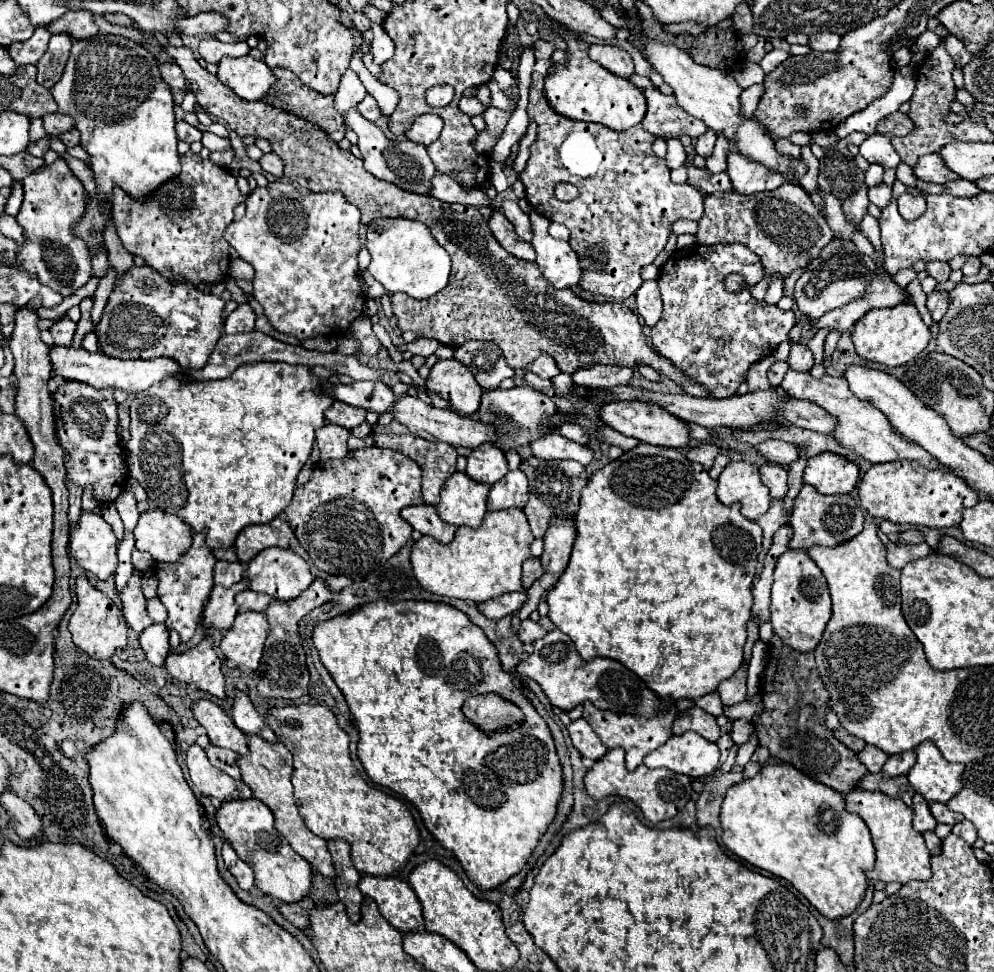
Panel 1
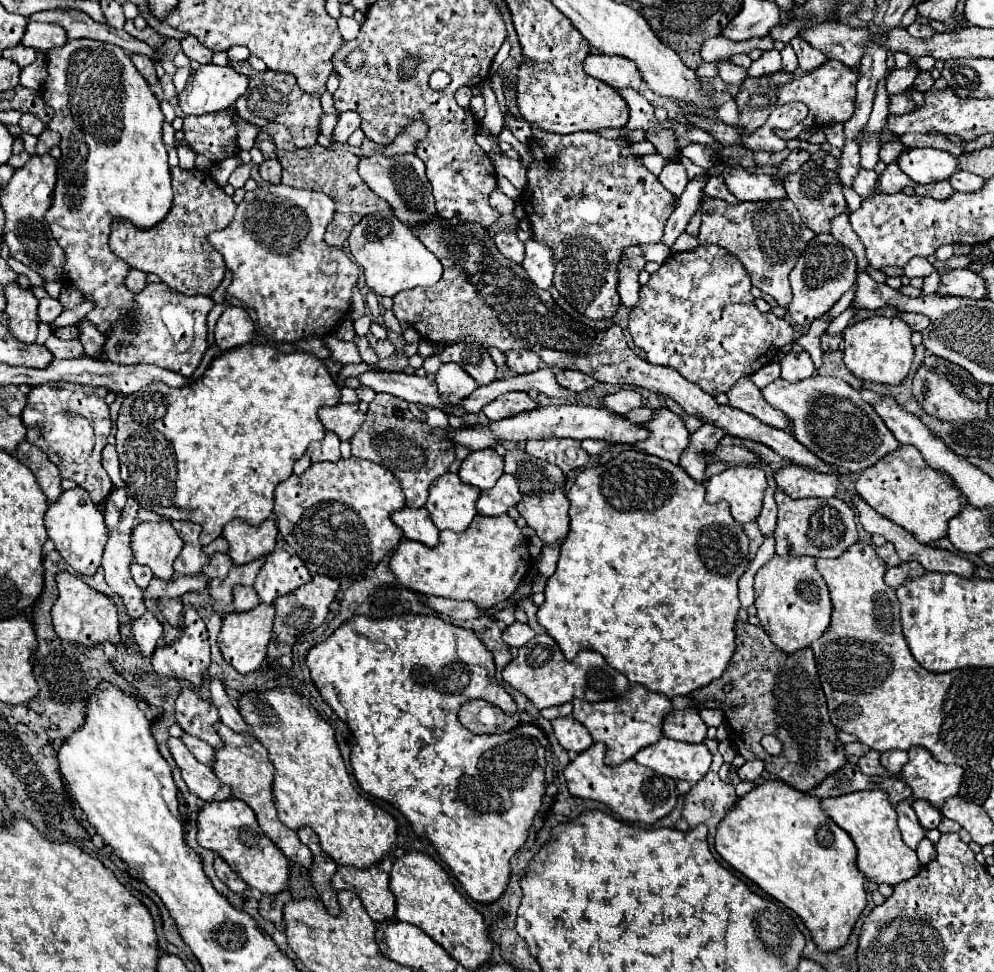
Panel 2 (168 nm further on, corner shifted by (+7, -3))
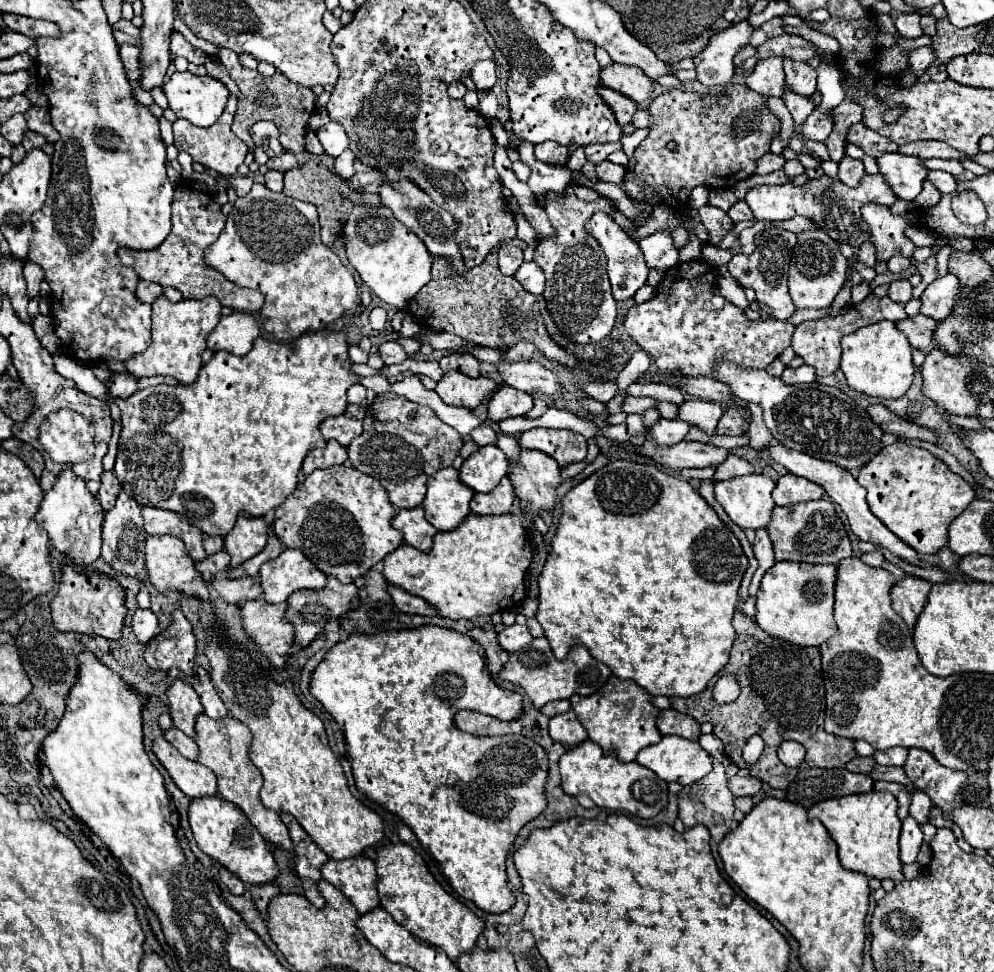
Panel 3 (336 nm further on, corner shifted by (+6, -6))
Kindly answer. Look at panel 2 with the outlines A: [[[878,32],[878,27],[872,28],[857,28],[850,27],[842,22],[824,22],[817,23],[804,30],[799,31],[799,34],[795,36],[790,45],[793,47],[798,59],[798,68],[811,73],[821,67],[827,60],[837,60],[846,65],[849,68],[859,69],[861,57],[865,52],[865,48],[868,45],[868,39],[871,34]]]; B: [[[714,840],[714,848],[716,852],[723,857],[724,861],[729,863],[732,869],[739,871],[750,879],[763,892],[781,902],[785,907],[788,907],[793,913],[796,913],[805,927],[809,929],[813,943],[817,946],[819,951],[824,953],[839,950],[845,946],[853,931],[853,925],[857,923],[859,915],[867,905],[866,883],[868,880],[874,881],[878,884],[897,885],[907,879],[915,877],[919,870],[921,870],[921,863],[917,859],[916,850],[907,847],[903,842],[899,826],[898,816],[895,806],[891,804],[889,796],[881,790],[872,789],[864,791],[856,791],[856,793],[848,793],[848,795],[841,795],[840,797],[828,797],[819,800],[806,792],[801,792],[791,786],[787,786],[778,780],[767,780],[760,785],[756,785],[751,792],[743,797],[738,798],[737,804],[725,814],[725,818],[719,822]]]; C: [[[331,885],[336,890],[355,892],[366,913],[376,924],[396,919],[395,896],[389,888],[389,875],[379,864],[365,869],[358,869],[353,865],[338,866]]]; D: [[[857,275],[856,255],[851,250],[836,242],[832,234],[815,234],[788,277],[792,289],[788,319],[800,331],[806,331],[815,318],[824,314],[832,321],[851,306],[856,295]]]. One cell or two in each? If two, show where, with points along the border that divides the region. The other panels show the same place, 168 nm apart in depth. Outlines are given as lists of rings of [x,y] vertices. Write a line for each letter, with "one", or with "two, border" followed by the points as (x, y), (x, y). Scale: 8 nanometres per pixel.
A: two, border (795, 36), (804, 39), (820, 50), (827, 59)
B: two, border (820, 800), (820, 808), (852, 840), (856, 849), (856, 868), (867, 880)
C: one
D: two, border (855, 286), (853, 285), (847, 290), (826, 313)

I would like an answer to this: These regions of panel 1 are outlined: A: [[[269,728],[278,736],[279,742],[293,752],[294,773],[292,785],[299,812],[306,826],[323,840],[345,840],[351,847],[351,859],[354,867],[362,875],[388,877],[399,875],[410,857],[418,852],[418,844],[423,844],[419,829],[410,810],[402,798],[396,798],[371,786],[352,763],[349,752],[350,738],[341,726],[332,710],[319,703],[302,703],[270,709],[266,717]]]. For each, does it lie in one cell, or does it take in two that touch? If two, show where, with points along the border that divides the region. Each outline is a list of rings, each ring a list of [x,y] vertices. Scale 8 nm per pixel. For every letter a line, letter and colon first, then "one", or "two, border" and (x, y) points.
A: one

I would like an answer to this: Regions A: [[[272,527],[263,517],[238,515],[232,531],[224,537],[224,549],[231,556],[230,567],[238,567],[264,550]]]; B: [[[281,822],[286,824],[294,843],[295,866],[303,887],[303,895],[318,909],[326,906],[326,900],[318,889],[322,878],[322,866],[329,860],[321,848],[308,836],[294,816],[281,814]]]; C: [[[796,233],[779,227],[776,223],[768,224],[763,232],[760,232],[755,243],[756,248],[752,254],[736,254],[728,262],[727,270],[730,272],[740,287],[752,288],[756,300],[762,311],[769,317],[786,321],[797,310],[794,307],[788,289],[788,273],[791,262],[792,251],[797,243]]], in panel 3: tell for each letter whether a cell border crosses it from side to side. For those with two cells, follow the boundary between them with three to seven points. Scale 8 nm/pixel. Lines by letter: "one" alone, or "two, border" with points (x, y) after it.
A: one
B: one
C: one

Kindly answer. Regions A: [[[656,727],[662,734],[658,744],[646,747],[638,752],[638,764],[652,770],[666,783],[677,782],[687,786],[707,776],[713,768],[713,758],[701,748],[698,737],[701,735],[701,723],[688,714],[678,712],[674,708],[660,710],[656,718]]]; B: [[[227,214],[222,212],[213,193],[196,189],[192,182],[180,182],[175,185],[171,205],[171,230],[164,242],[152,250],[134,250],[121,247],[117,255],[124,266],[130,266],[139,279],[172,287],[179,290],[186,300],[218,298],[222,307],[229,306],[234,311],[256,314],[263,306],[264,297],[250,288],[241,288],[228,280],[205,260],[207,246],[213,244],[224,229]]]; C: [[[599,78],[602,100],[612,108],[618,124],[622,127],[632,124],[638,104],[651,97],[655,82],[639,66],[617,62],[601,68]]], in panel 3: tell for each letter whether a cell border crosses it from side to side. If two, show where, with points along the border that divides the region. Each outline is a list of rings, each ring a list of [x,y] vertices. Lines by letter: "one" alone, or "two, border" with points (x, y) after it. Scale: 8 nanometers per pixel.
A: two, border (662, 735), (675, 734), (697, 741)
B: one
C: two, border (601, 86), (604, 85), (619, 91), (630, 97), (637, 104)

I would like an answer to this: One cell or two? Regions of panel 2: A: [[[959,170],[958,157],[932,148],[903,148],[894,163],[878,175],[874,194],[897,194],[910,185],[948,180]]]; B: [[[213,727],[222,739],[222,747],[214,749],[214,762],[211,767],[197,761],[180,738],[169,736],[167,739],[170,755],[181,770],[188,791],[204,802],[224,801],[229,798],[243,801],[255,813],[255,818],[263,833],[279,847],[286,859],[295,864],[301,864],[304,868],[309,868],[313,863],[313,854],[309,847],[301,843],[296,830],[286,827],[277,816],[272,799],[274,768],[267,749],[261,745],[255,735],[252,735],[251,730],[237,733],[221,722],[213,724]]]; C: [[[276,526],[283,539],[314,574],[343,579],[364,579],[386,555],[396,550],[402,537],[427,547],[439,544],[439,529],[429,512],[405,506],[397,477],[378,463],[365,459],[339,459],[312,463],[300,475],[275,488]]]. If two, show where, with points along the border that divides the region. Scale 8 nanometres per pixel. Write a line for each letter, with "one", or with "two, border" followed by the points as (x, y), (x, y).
A: two, border (896, 162), (896, 165), (915, 184)
B: two, border (211, 767), (212, 772), (230, 789), (232, 797)
C: two, border (405, 506), (398, 508), (390, 515), (390, 519), (400, 529), (403, 536)

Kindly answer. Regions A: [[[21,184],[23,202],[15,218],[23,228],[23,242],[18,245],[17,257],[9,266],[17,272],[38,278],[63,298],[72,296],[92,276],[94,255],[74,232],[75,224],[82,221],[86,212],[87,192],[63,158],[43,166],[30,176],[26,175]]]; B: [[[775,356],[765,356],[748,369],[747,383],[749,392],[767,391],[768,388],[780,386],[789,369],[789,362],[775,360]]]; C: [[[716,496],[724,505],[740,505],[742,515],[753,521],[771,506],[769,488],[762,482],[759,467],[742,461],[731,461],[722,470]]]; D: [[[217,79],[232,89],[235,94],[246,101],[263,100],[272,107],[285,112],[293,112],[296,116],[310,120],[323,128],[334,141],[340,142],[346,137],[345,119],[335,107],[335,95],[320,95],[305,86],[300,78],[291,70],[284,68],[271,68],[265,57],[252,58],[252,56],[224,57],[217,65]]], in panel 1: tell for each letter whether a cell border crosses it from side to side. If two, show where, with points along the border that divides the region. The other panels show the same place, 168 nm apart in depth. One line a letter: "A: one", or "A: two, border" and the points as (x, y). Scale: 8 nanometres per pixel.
A: one
B: two, border (775, 360), (766, 371), (766, 377), (771, 386)
C: one
D: two, border (273, 69), (276, 80), (263, 99)

